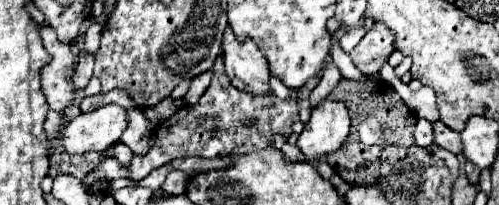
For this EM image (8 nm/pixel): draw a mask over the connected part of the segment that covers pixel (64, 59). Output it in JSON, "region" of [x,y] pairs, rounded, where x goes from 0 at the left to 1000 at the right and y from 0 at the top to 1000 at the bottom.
{"region":[[[80,127],[76,156],[84,176],[84,215],[104,293],[80,341],[84,449],[96,488],[96,517],[112,546],[144,507],[148,429],[144,429],[144,332],[148,332],[148,254],[140,215],[128,215],[112,185],[112,146],[104,127]]]}

